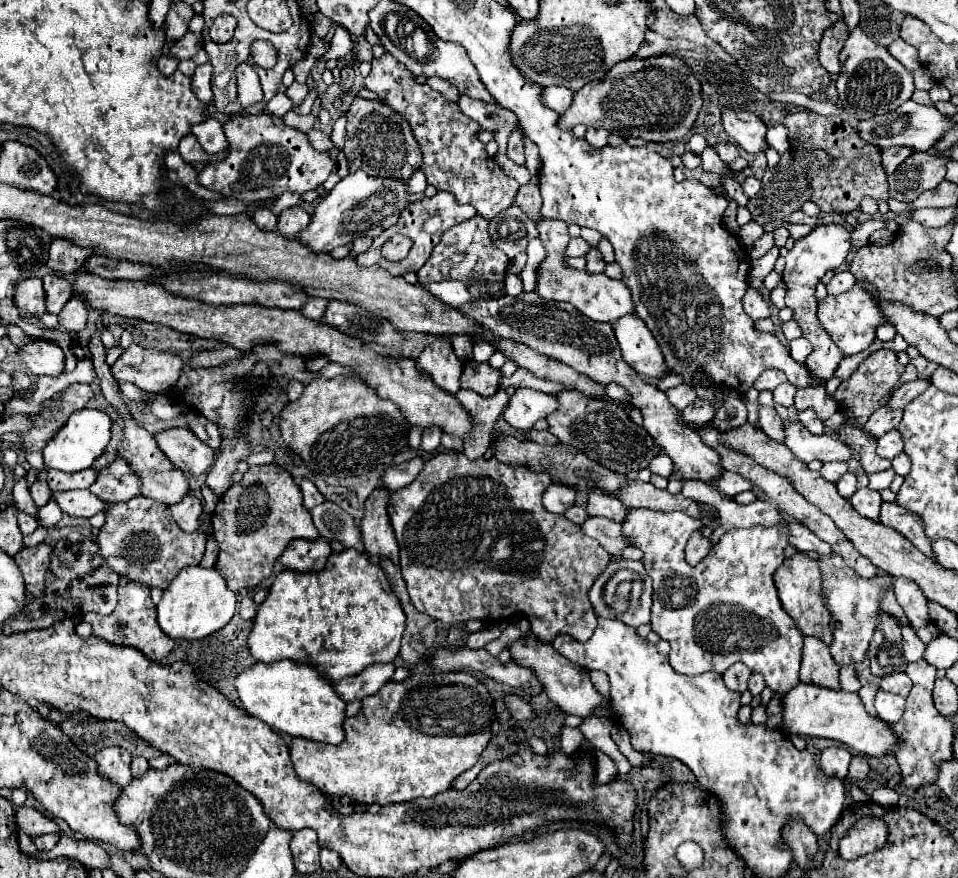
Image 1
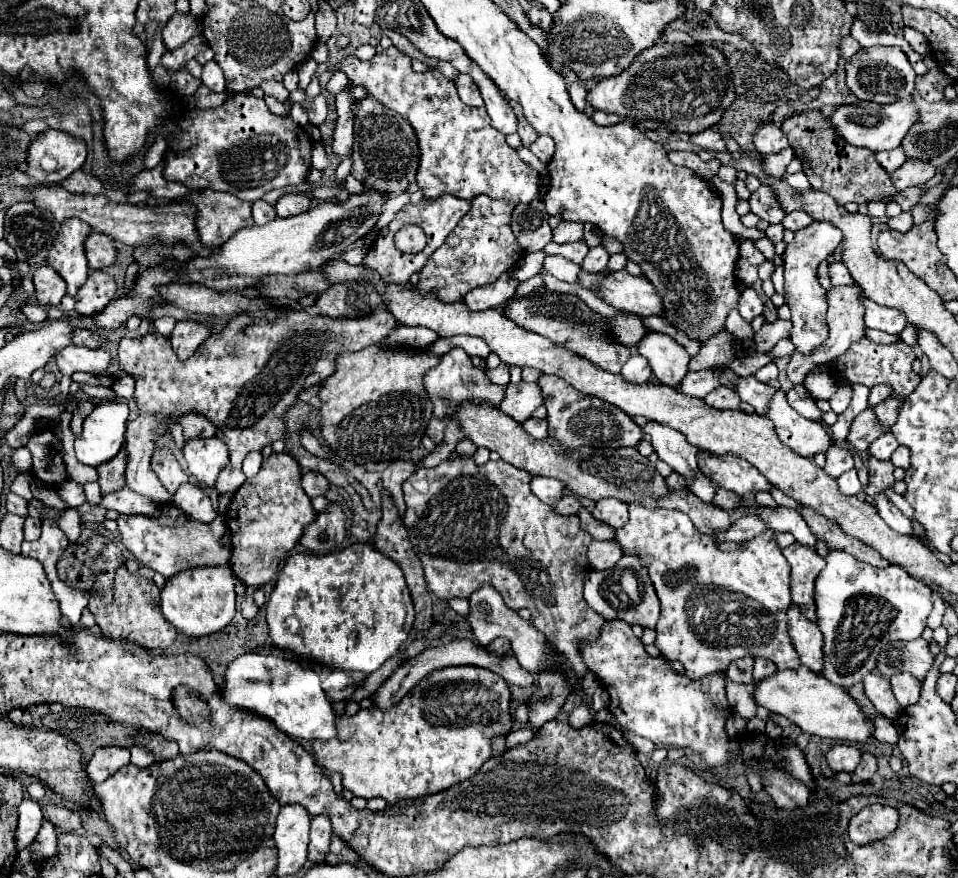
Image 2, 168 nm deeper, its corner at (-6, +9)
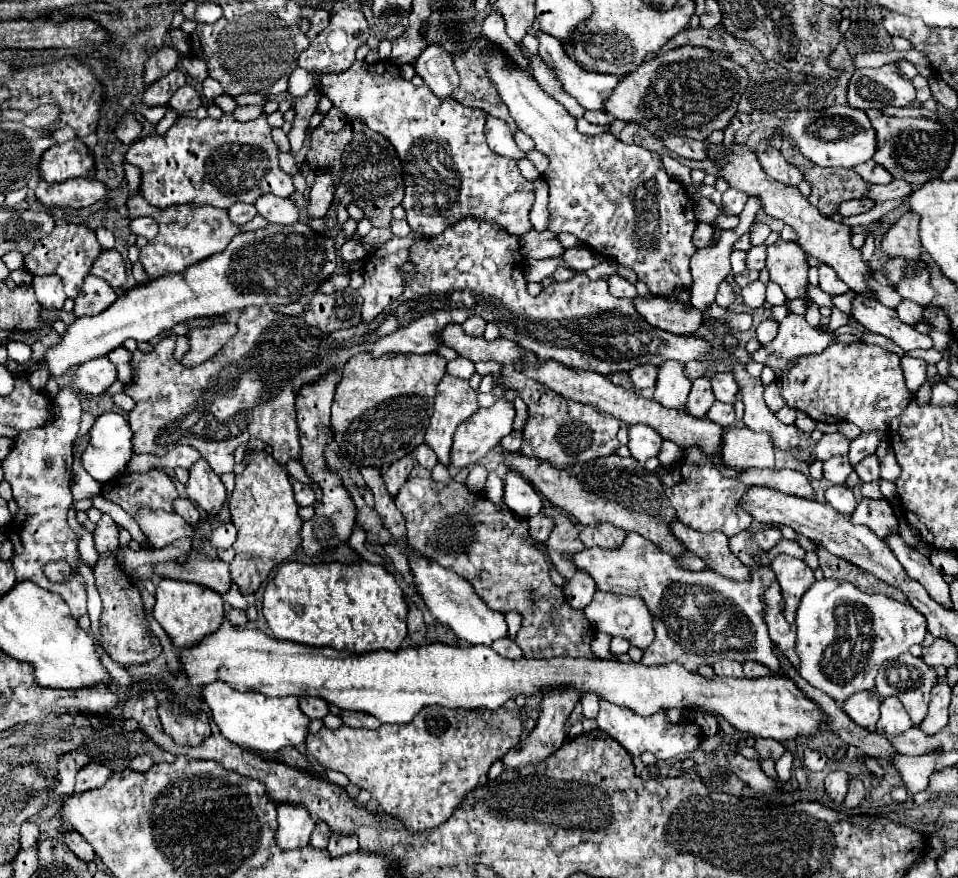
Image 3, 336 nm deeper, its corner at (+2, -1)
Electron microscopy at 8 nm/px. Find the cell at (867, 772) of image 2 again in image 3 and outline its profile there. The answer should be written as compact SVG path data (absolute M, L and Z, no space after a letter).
M850 779L850 787L848 787L848 795L844 799L844 807L846 809L856 809L864 801L864 795L866 795L866 789L864 789L862 781L860 779Z

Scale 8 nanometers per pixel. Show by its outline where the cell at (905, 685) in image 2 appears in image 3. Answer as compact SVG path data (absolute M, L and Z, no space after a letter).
M886 697L880 705L880 719L876 723L876 733L880 735L898 735L912 727L912 721L904 709L904 705L898 701L898 697Z

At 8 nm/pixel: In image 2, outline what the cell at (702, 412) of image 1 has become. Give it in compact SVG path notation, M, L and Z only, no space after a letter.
M716 387L714 391L710 391L710 395L704 397L704 403L714 409L738 409L740 399L728 387Z

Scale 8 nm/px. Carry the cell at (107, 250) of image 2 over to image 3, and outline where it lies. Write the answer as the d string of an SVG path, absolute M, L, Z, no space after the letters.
M116 249L102 251L90 273L108 281L114 289L120 289L126 283L126 263Z

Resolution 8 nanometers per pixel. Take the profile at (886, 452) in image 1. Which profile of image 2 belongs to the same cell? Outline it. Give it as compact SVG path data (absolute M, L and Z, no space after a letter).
M884 433L880 435L870 447L868 447L868 453L874 455L876 459L890 459L890 455L894 453L894 449L898 447L898 441L894 439L892 433Z

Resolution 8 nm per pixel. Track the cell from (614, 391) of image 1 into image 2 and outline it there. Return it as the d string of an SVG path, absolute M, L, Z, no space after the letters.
M634 353L628 363L622 367L622 373L620 373L628 383L648 383L648 379L652 377L652 371L650 371L650 365L646 363L646 359L638 353Z

